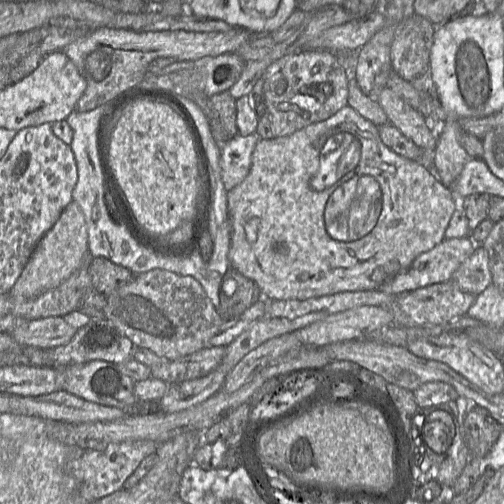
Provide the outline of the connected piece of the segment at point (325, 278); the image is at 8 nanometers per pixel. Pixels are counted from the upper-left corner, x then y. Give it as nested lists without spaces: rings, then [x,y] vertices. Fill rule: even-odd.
[[[348,105],[328,119],[310,124],[290,135],[260,138],[252,153],[248,175],[227,192],[227,202],[231,223],[231,268],[253,280],[262,297],[267,300],[305,300],[344,291],[377,290],[383,283],[408,268],[417,256],[431,250],[445,239],[445,230],[459,205],[459,199],[453,191],[445,186],[433,171],[419,161],[400,156],[387,147],[380,138],[378,127]]]

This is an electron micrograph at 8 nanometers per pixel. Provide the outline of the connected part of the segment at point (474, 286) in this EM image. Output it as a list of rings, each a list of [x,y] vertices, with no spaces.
[[[478,245],[473,254],[459,266],[451,281],[461,290],[474,296],[492,284],[488,255],[482,245]]]

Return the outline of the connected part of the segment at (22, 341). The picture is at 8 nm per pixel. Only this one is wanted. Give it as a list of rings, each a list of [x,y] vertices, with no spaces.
[[[50,316],[18,323],[9,335],[21,346],[53,348],[67,344],[77,330],[62,317]]]

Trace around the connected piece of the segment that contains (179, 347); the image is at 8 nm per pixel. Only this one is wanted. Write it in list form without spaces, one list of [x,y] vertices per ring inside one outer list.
[[[153,269],[148,272],[135,274],[134,278],[130,282],[120,286],[119,288],[108,294],[106,296],[106,299],[107,299],[107,306],[105,311],[105,318],[102,319],[107,319],[111,321],[120,331],[123,332],[125,336],[127,336],[132,341],[132,343],[136,347],[148,349],[157,356],[164,357],[169,360],[175,360],[190,355],[192,353],[195,353],[206,347],[209,347],[211,339],[216,334],[218,334],[223,328],[221,318],[215,306],[213,305],[213,303],[207,296],[206,292],[204,291],[203,287],[201,286],[201,284],[196,279],[190,276],[181,276],[179,274],[175,274],[173,272],[169,272],[166,270]]]

